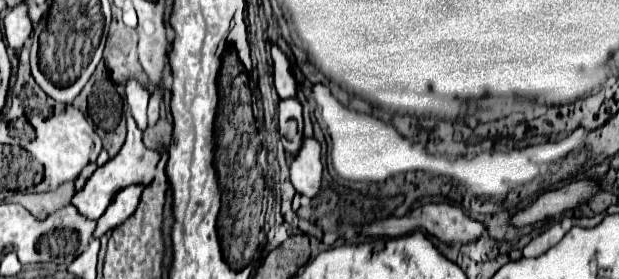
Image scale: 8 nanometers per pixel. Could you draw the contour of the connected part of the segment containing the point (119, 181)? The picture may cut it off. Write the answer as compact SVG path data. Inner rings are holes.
M129 110L125 112L125 118L127 118L127 140L125 140L121 152L113 160L109 160L107 164L99 166L93 172L93 176L85 182L85 186L81 190L77 190L77 194L73 196L71 204L77 206L77 212L85 214L85 218L89 218L89 220L97 220L107 210L107 206L115 198L115 194L121 192L125 186L131 186L131 184L147 186L155 176L155 166L157 166L159 154L155 150L149 150L149 148L143 146L141 130L137 128Z

